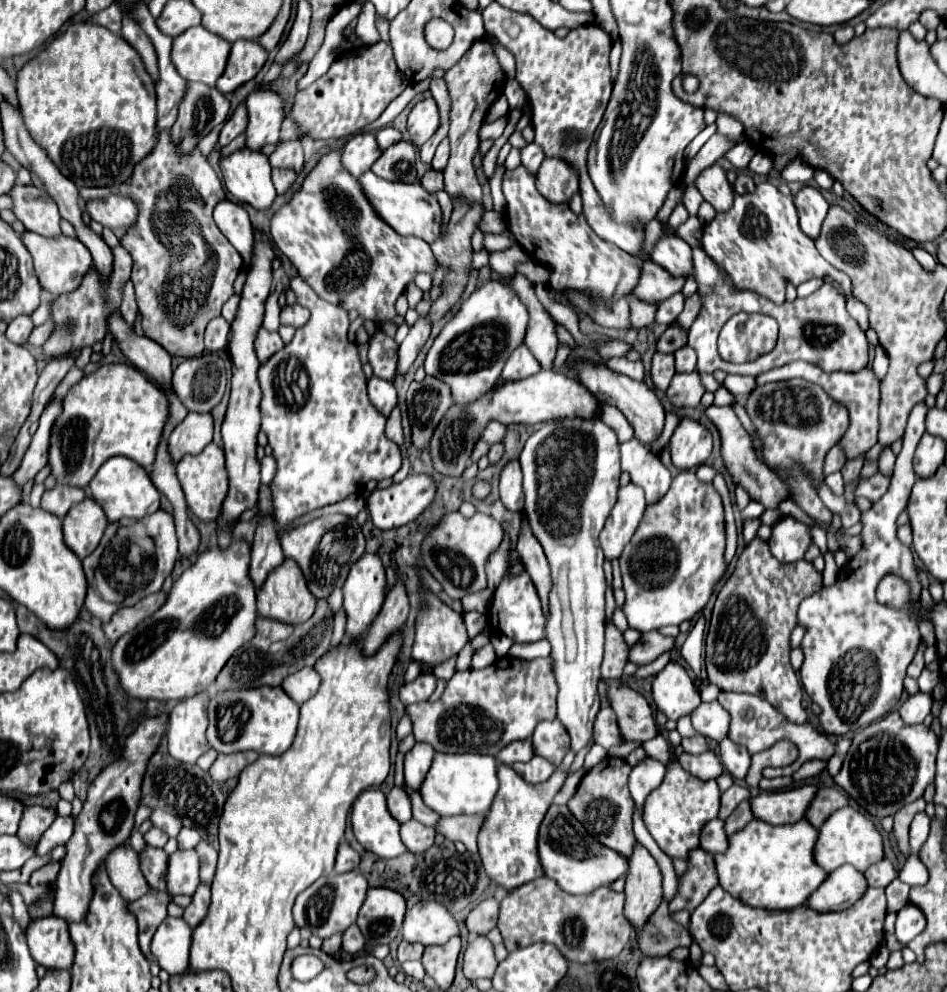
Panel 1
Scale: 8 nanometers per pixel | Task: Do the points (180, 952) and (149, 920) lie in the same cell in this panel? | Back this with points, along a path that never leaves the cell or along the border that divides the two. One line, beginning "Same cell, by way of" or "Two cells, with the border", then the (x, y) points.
Two cells, with the border (154, 961), (153, 955), (151, 954), (150, 945), (154, 933), (162, 924), (162, 921), (164, 921), (164, 919), (166, 919), (166, 917), (169, 916)

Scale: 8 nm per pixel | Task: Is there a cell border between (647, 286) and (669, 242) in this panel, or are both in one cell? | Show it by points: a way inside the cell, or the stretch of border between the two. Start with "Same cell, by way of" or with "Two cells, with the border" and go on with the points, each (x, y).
Two cells, with the border (649, 258), (654, 263), (664, 267), (674, 277), (686, 278)

